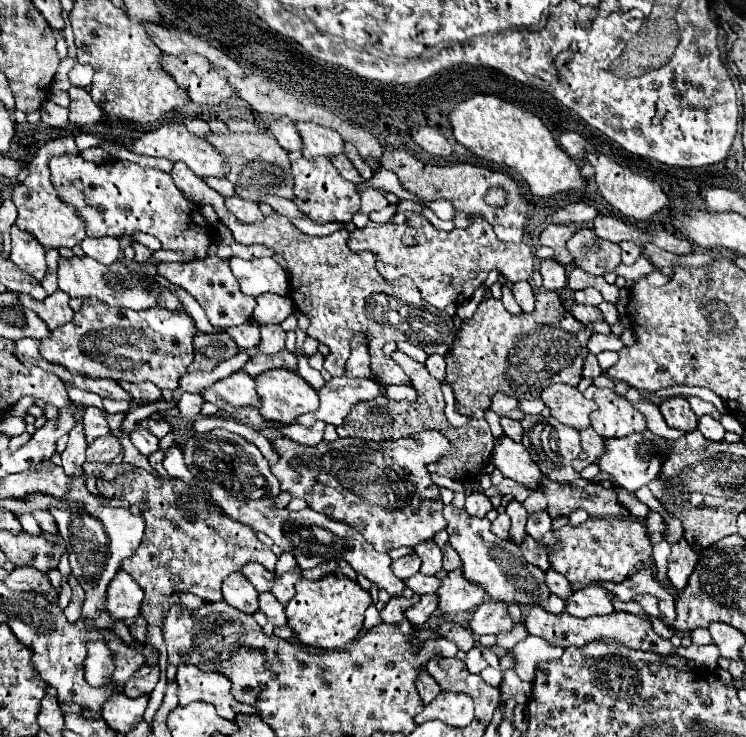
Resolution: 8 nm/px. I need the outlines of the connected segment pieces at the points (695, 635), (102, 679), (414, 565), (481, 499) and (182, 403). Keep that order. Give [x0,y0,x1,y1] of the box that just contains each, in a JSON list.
[[690,628,713,645],[85,642,113,686],[391,554,421,580],[465,492,493,518],[177,392,203,418]]

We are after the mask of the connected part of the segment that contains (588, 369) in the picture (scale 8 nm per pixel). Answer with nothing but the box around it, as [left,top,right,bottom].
[583,354,603,378]

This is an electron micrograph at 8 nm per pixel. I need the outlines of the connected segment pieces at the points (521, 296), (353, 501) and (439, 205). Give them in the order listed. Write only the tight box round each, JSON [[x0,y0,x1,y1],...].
[[511,282,535,312],[271,430,451,552],[425,200,455,220]]

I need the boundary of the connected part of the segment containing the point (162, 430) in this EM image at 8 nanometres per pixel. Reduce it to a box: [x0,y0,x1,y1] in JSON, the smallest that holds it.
[137,418,171,438]

